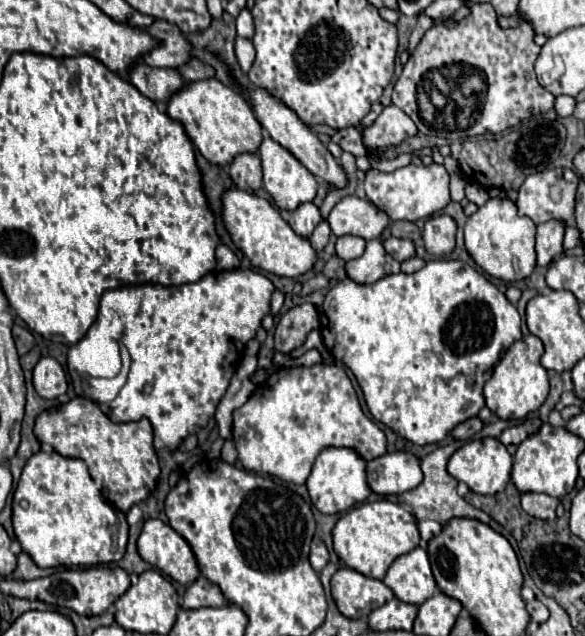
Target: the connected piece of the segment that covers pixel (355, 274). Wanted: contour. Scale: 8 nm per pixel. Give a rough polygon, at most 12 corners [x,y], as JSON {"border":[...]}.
{"border":[[385,236],[369,240],[361,258],[345,272],[353,282],[371,284],[399,272],[383,250]]}

